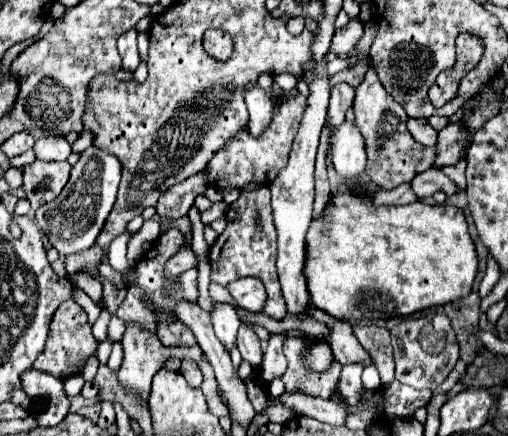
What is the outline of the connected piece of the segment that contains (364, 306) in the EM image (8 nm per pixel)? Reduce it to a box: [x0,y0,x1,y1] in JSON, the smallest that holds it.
[304,186,478,320]

